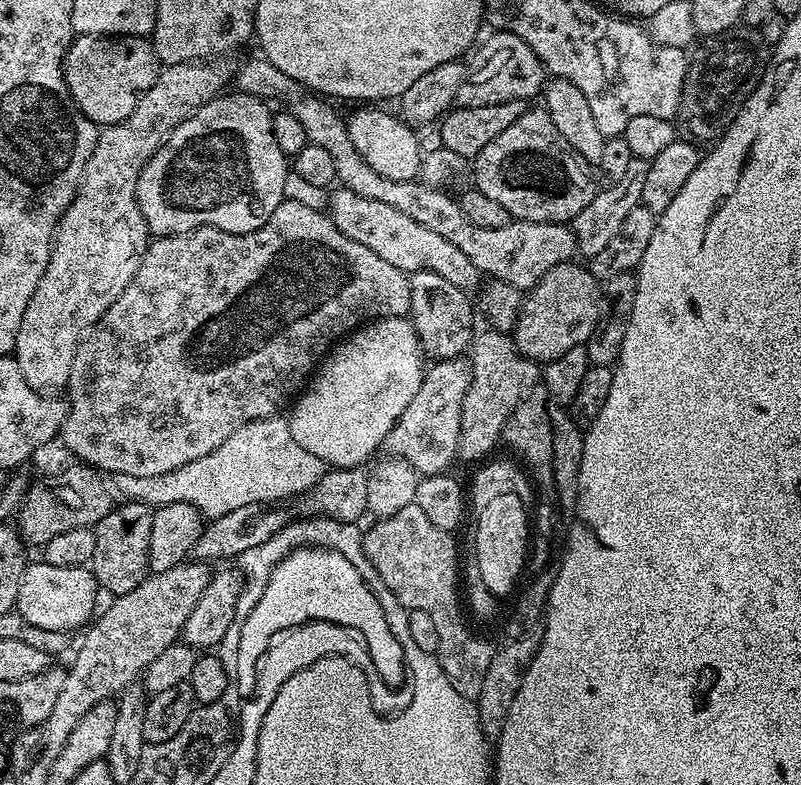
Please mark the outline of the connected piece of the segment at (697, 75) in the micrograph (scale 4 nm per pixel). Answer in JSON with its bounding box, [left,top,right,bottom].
[674,26,766,146]

